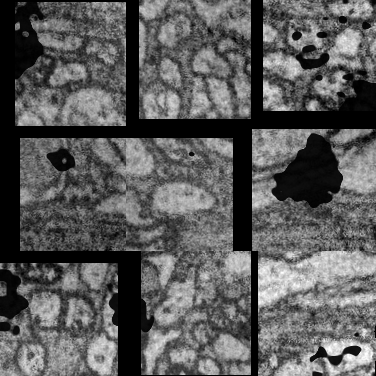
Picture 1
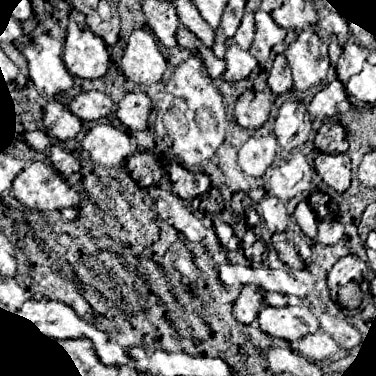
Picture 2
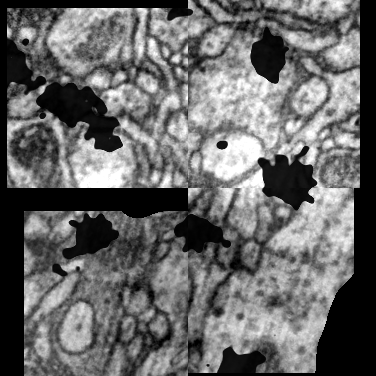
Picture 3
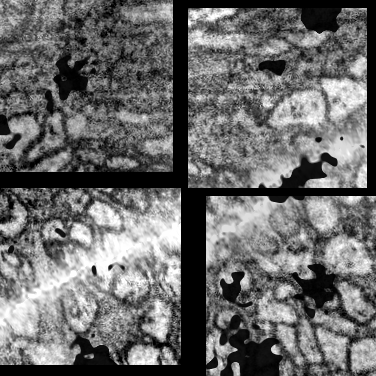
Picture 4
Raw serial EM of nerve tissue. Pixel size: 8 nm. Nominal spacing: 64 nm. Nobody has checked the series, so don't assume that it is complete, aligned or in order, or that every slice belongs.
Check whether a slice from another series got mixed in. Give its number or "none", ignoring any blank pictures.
3

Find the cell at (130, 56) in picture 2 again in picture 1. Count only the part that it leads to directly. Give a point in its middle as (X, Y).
(127, 156)

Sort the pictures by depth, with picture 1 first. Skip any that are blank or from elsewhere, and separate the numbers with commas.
1, 4, 2

